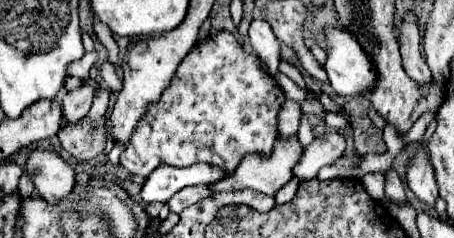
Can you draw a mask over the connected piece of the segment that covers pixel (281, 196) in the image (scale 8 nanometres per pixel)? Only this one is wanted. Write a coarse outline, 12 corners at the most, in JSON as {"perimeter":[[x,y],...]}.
{"perimeter":[[296,176],[276,196],[276,204],[290,202],[298,190],[300,178]]}

